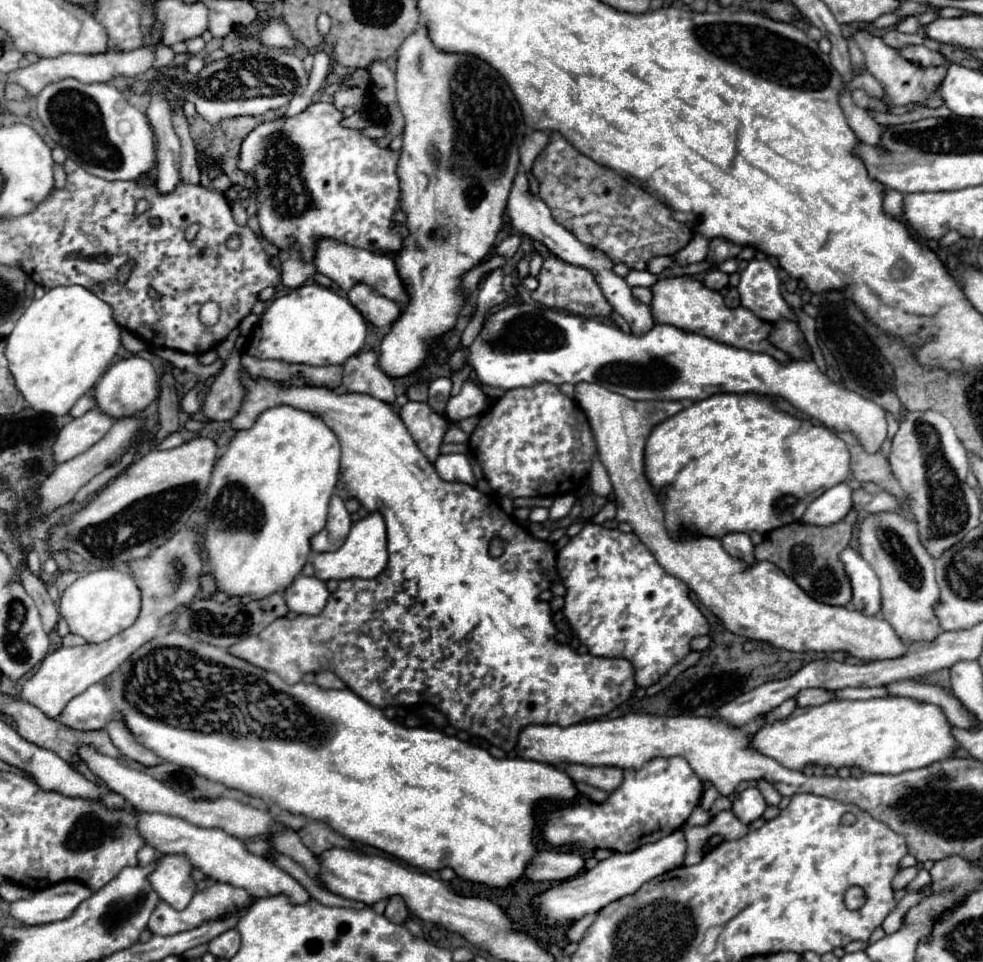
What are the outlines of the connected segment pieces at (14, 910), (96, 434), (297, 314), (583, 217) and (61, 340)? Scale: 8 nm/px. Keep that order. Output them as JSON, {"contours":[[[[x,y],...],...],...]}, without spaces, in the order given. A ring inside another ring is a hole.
{"contours":[[[[61,881],[37,891],[29,899],[19,899],[9,905],[9,917],[21,925],[41,925],[67,919],[77,903],[85,901],[91,891],[77,881]]],[[[99,407],[87,411],[83,417],[67,423],[53,445],[53,455],[57,455],[57,463],[69,461],[79,453],[87,451],[93,443],[97,443],[113,425],[113,417],[103,413]]],[[[305,283],[275,299],[265,309],[245,351],[259,359],[281,359],[305,365],[341,365],[345,359],[361,351],[365,337],[367,323],[345,297],[317,283]]],[[[559,133],[551,135],[549,145],[535,159],[531,173],[539,181],[539,197],[549,205],[557,223],[581,239],[581,243],[605,251],[613,263],[625,263],[629,269],[645,269],[649,259],[679,251],[693,235],[689,227],[673,219],[669,207],[659,199],[619,173],[581,155]]],[[[81,285],[53,287],[41,299],[33,299],[25,313],[19,317],[13,333],[7,337],[7,359],[13,371],[17,389],[25,395],[35,411],[45,411],[51,415],[67,415],[71,407],[93,389],[101,379],[109,363],[113,361],[121,345],[121,325],[113,317],[109,303],[101,301],[95,293]]]]}

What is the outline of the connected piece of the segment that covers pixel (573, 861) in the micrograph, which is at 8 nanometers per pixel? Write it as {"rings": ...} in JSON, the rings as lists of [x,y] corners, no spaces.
{"rings":[[[537,851],[525,867],[525,877],[531,881],[561,881],[579,875],[585,861],[577,853]]]}

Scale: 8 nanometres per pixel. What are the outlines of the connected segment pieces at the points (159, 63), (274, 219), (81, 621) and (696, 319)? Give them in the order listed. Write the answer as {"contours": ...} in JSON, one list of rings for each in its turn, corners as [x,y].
{"contours":[[[[157,43],[153,49],[141,47],[137,51],[127,51],[127,53],[125,51],[121,51],[121,53],[107,51],[107,53],[95,53],[95,55],[63,53],[59,57],[41,57],[37,63],[31,63],[25,69],[11,71],[7,81],[9,83],[19,83],[29,95],[35,97],[45,85],[61,81],[61,79],[67,79],[67,77],[73,77],[73,79],[77,79],[81,83],[107,83],[107,81],[117,79],[117,77],[141,77],[151,67],[165,67],[165,65],[169,65],[173,61],[173,57],[175,57],[173,49],[163,45],[163,43]]],[[[315,103],[295,117],[279,117],[253,129],[243,145],[239,169],[251,173],[257,185],[257,217],[263,237],[277,249],[297,247],[305,261],[313,261],[313,239],[329,235],[341,243],[379,253],[397,251],[405,231],[393,231],[389,223],[397,219],[397,155],[399,151],[381,149],[357,129],[341,125],[341,111],[331,103]]],[[[97,569],[75,583],[71,583],[59,601],[59,611],[67,621],[71,633],[81,635],[87,643],[101,643],[121,633],[125,627],[131,627],[139,615],[141,591],[133,583],[133,577],[119,569]]],[[[679,275],[679,277],[663,277],[651,285],[653,301],[651,301],[651,313],[657,323],[669,323],[675,327],[681,327],[685,331],[697,331],[699,335],[705,335],[713,341],[743,347],[747,351],[761,351],[773,355],[781,363],[789,363],[789,357],[773,347],[767,341],[767,335],[771,331],[771,323],[759,319],[745,307],[729,309],[723,303],[723,297],[719,291],[713,291],[705,287],[701,281],[697,281],[691,275]]]]}

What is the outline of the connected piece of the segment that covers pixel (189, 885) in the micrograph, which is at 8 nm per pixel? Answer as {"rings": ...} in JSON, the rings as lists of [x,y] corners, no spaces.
{"rings":[[[159,855],[155,859],[155,869],[147,879],[161,899],[181,911],[195,895],[195,881],[191,877],[193,869],[195,867],[185,855]]]}

